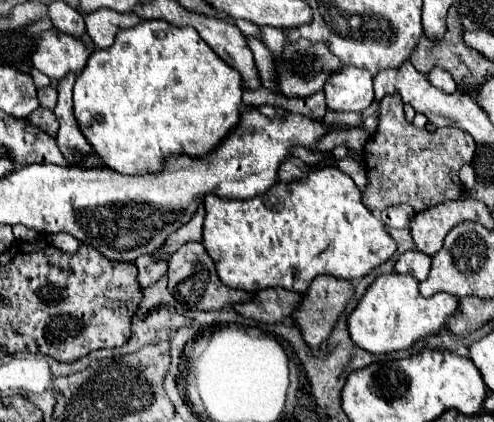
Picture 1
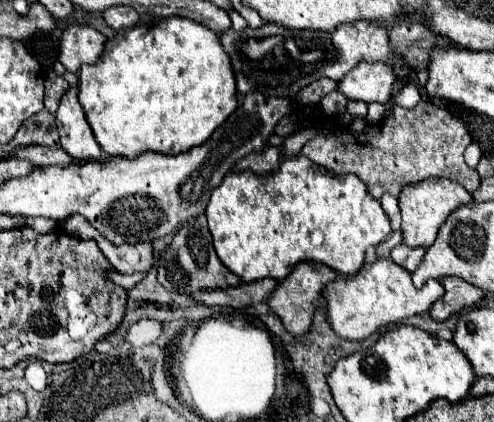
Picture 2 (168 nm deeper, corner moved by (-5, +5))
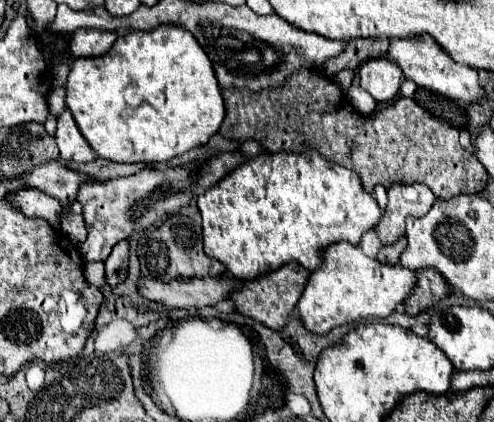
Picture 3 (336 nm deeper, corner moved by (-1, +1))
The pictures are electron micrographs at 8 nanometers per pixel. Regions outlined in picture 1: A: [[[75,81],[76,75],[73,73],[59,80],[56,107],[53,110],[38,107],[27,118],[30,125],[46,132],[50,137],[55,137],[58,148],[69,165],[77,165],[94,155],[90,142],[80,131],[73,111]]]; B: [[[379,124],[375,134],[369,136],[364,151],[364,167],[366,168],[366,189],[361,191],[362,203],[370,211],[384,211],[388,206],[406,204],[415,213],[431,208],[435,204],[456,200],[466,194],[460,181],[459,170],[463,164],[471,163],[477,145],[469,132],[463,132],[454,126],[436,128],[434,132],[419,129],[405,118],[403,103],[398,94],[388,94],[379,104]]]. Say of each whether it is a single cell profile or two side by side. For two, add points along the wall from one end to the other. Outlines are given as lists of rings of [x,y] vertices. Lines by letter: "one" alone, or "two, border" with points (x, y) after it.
A: two, border (53, 110), (53, 114), (58, 122), (56, 136)
B: one

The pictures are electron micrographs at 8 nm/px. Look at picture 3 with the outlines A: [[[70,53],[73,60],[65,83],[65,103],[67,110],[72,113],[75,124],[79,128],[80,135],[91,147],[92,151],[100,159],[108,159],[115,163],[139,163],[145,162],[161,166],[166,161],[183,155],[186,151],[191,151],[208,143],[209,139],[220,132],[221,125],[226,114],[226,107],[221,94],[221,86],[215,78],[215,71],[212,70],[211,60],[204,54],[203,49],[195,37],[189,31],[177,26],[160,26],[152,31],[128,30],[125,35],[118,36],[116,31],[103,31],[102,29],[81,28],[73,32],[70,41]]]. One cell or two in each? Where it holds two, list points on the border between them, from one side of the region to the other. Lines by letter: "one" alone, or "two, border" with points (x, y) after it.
A: two, border (118, 36), (104, 53), (98, 55), (79, 55), (73, 59)

